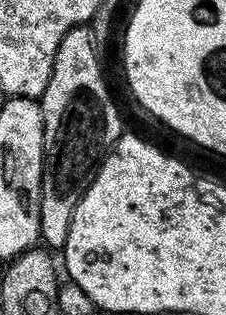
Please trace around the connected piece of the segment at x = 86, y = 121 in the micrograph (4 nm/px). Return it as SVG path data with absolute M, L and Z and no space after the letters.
M77 27L62 39L54 59L54 71L50 75L50 83L46 83L46 91L39 97L40 110L44 120L44 170L42 171L42 187L40 188L40 241L49 250L63 250L66 235L70 235L70 219L74 219L74 207L82 199L82 195L94 183L102 163L111 153L112 148L120 140L120 109L104 82L104 69L100 66L97 46L92 39L91 28Z

